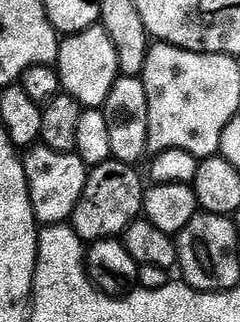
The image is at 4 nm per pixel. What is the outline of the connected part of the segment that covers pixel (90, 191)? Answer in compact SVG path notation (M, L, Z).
M114 157L89 169L86 188L82 188L82 196L70 219L72 231L85 243L123 235L129 223L141 217L146 186L140 183L140 174L135 169L135 165L119 162Z

